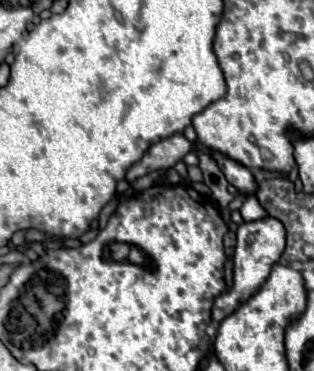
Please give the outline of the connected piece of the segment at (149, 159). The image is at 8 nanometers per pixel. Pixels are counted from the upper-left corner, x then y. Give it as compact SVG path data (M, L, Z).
M172 134L170 138L162 138L158 140L154 146L150 146L150 150L146 150L144 158L140 162L136 162L128 174L126 180L128 184L132 184L136 178L146 176L154 170L166 170L172 168L176 162L180 162L188 152L192 150L192 142L188 142L182 134Z

